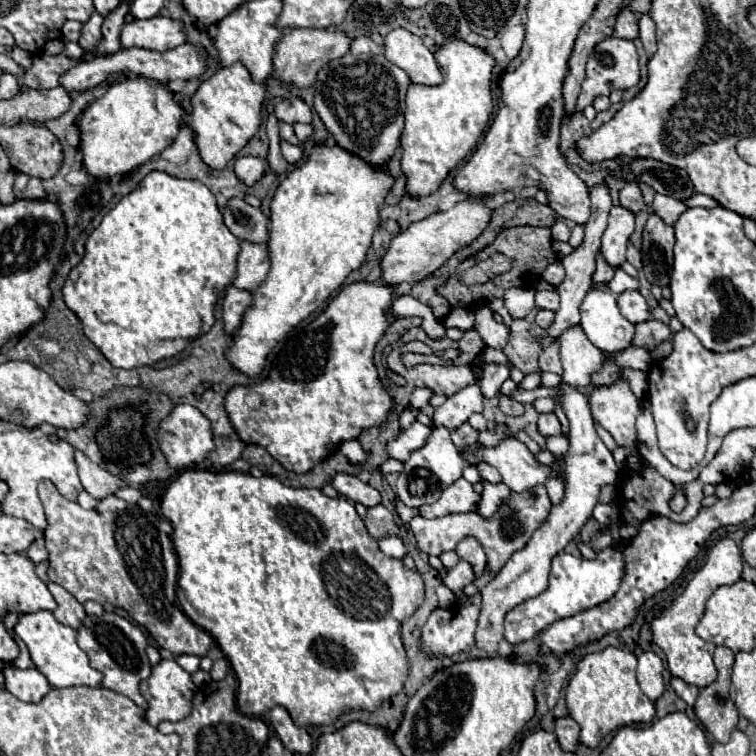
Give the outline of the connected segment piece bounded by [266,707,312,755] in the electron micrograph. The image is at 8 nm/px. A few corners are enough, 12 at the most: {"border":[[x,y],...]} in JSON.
{"border":[[284,707],[266,719],[284,749],[308,755],[310,735],[294,725]]}

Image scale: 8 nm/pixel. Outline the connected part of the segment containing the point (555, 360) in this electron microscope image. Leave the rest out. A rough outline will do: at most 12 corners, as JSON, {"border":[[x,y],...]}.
{"border":[[554,339],[540,353],[540,369],[562,375],[560,341]]}

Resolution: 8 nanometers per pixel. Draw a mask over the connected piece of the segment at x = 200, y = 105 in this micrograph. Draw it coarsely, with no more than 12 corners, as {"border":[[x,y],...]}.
{"border":[[242,63],[190,97],[200,159],[224,169],[258,131],[264,85]]}

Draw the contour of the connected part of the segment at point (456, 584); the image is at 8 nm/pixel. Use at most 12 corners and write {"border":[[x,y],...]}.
{"border":[[460,561],[452,567],[444,585],[452,591],[462,591],[474,581],[470,563]]}

